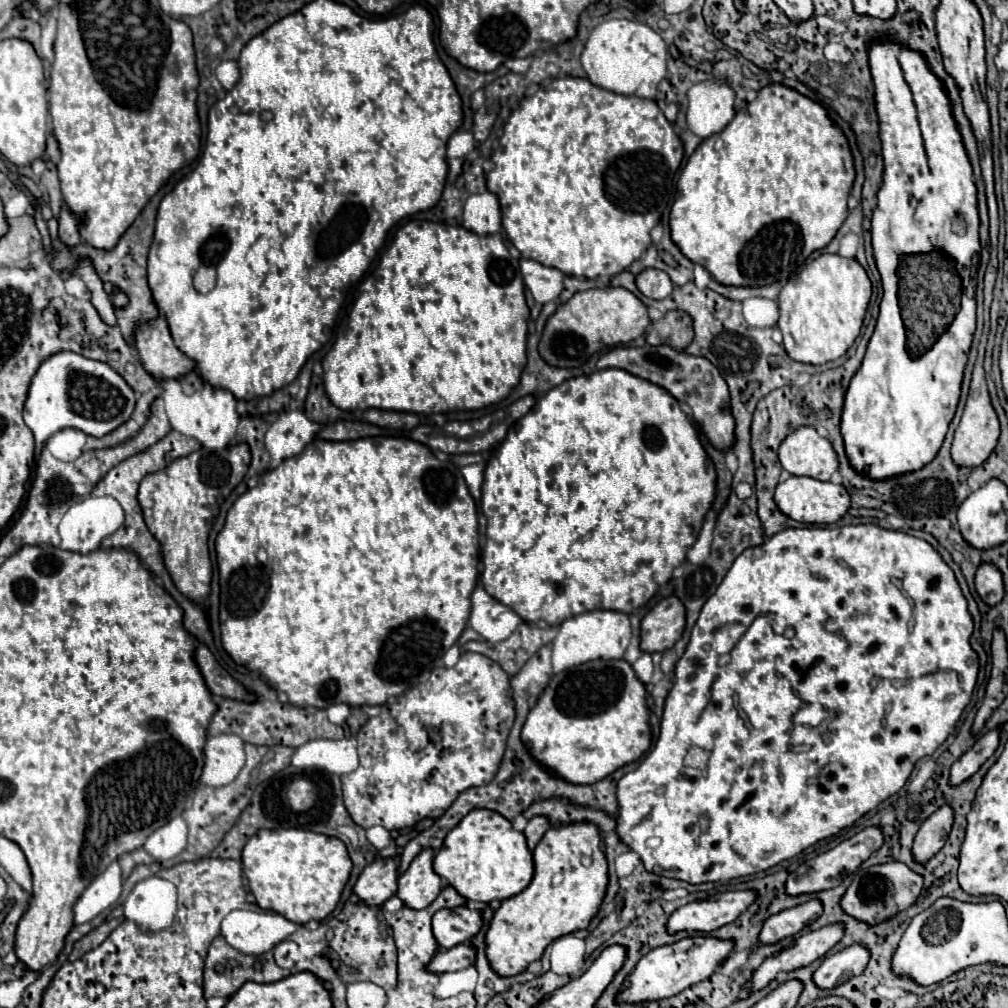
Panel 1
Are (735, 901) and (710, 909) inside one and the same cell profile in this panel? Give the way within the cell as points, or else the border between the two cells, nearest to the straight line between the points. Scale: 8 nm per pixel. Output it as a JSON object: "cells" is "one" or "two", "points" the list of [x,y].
{"cells":"one","points":[[727,907],[714,910]]}

